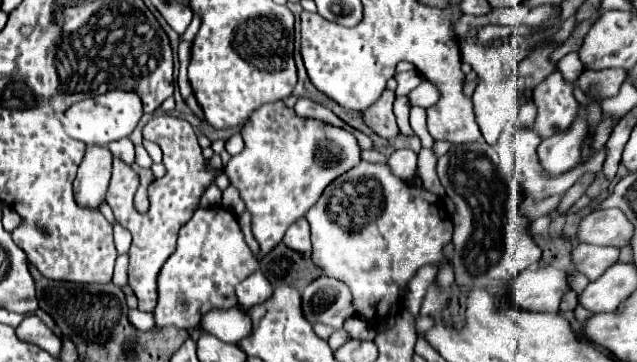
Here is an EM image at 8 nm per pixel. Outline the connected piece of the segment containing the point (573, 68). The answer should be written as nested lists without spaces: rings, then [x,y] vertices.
[[[570,52],[570,54],[566,54],[566,56],[560,60],[558,70],[564,74],[564,80],[566,80],[566,82],[572,82],[572,80],[576,80],[576,78],[584,72],[584,66],[582,66],[578,54],[576,54],[576,52]]]

